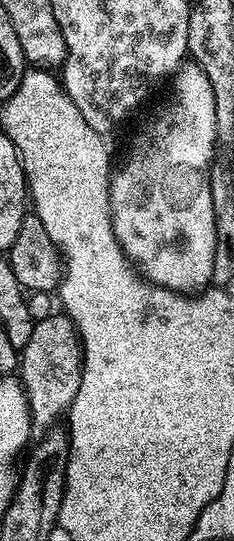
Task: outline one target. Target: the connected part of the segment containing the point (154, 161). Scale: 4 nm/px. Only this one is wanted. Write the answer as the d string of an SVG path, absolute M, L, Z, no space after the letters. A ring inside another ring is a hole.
M191 61L173 75L172 91L156 116L129 141L124 160L115 164L108 181L112 228L125 255L150 283L171 291L196 293L212 283L214 273L214 201L210 197L210 173L217 158L215 105L209 78Z

